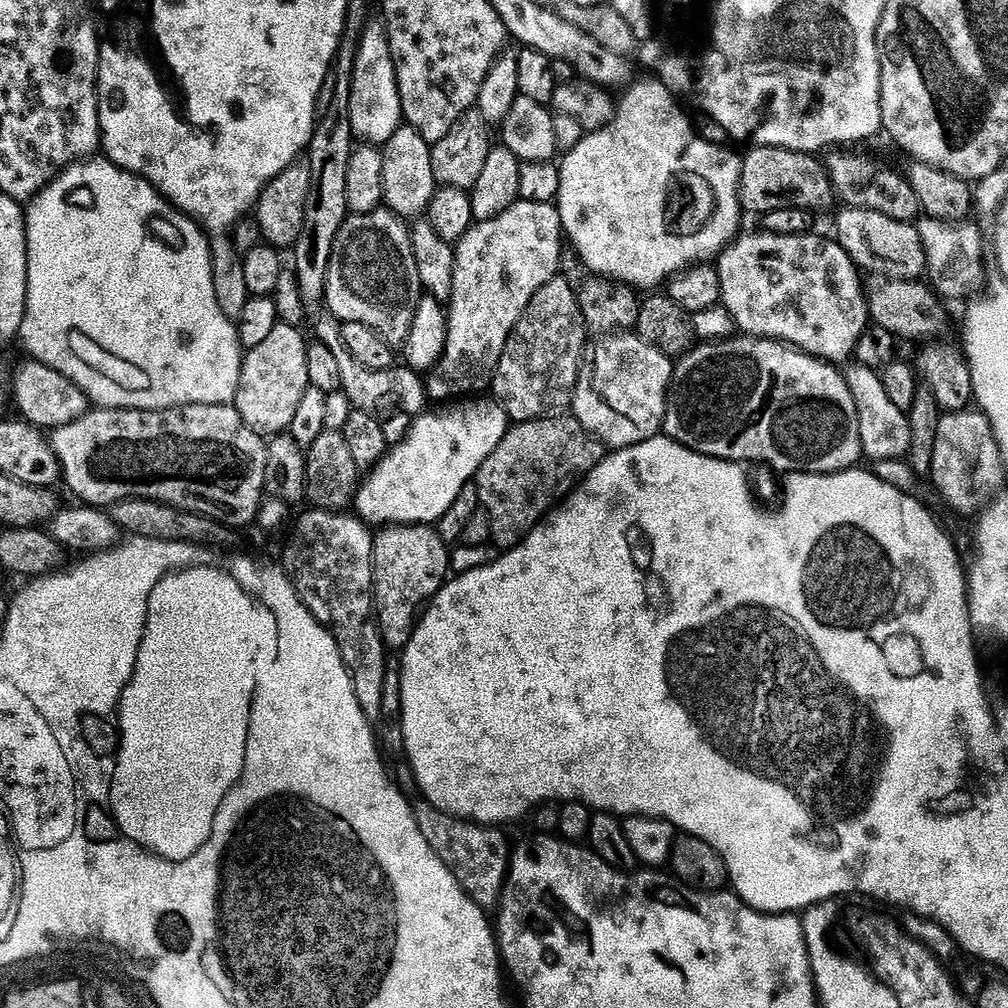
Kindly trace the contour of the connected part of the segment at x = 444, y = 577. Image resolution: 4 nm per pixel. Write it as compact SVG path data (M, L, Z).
M427 524L404 526L399 530L384 530L372 542L372 595L374 597L374 619L380 626L380 636L389 649L402 650L412 640L416 625L426 605L444 587L450 576L450 548L444 545L435 527Z

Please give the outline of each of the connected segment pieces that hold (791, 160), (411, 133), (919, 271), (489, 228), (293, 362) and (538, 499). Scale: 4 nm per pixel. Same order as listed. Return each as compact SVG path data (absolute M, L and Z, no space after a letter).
M749 147L748 153L743 153L740 165L744 171L740 185L740 207L745 213L757 212L760 218L769 212L785 212L793 208L799 212L817 214L816 212L828 212L832 203L837 203L838 197L832 179L828 177L828 171L823 163L820 164L815 155L807 152L791 152L785 148L761 148Z
M402 126L394 134L394 138L390 138L388 143L383 145L382 155L383 207L389 208L405 222L423 217L438 189L432 165L432 145L425 142L418 130Z
M845 207L836 220L835 239L846 250L861 273L873 272L876 278L916 282L929 267L926 250L915 223L906 224L874 210Z
M519 199L510 210L506 210L498 218L473 223L471 230L454 248L452 295L450 307L446 312L448 341L444 347L444 354L434 369L436 377L427 381L429 393L472 392L475 388L487 389L491 385L492 376L502 358L502 350L514 326L522 318L530 298L534 298L534 294L538 294L538 290L561 271L561 251L560 209L555 203L542 204Z
M278 323L261 345L249 349L243 357L234 407L242 422L262 437L273 438L289 431L309 388L307 354L310 344L304 341L302 333L300 328Z
M557 414L545 416L542 420L513 423L502 442L498 442L498 446L490 454L490 458L482 462L474 481L476 496L480 499L479 507L490 518L491 543L497 544L500 550L518 547L545 516L576 491L579 484L604 461L605 455L605 445L595 436L591 436L571 414Z

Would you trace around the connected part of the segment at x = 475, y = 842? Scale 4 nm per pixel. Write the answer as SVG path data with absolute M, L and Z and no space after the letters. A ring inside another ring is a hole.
M427 802L415 805L414 819L418 822L418 830L422 830L422 838L430 842L438 858L442 858L446 867L456 875L460 885L468 891L468 897L479 908L495 909L502 899L510 867L510 847L507 838L500 833L503 831L496 826L460 820Z

